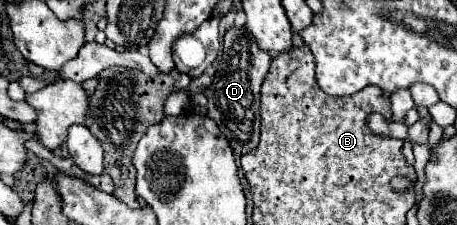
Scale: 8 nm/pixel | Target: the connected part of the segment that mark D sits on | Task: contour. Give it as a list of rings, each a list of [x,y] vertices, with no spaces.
[[[232,26],[224,34],[216,74],[212,78],[212,84],[206,88],[208,116],[218,124],[218,128],[228,138],[232,150],[240,156],[248,150],[254,150],[260,138],[260,114],[258,114],[260,84],[270,70],[270,62],[272,56],[258,46],[256,38],[246,30],[246,26],[242,28]]]

